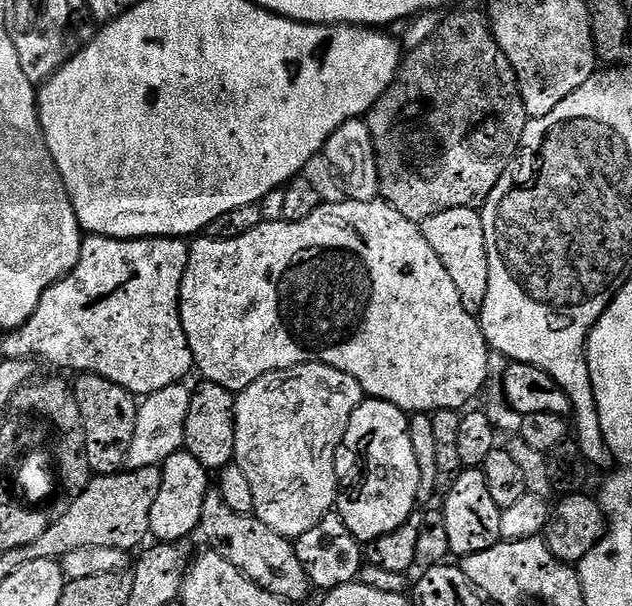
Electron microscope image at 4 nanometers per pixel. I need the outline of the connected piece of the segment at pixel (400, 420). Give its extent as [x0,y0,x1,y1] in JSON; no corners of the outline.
[336,399,419,543]

